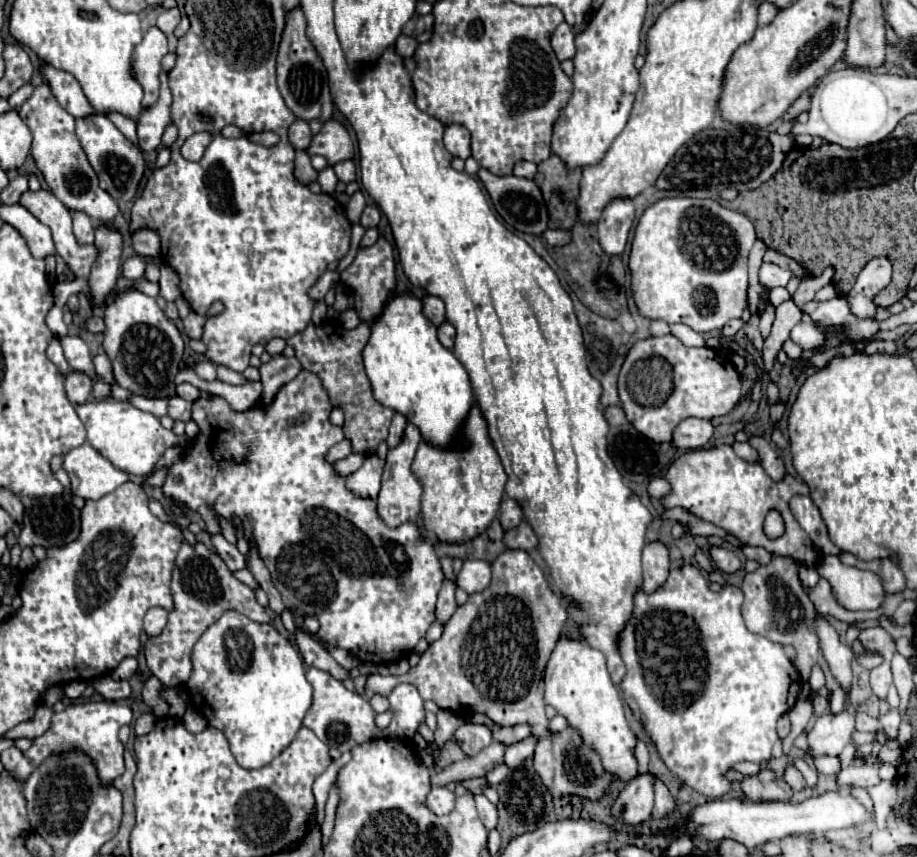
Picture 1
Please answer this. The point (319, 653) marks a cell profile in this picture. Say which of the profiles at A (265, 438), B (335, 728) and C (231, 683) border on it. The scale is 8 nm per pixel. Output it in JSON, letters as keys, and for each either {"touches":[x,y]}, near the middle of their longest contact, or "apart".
{"A":{"touches":[322,643]},"B":{"touches":[327,672]},"C":{"touches":[300,655]}}

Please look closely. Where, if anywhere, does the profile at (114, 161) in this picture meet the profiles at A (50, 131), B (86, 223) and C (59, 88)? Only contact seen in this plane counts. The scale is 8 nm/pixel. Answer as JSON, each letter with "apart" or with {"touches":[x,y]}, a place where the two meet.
{"A":{"touches":[91,165]},"B":"apart","C":{"touches":[85,115]}}

